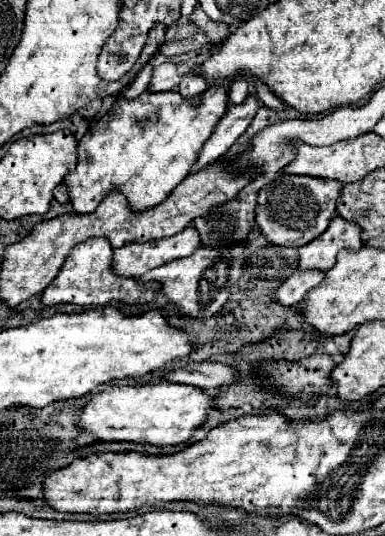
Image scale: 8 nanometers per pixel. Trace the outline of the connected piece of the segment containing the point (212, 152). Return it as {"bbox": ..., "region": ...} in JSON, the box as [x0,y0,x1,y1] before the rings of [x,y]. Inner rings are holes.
{"bbox":[189,95,259,175],"region":[[[249,95],[243,105],[237,105],[237,107],[227,109],[227,113],[221,117],[221,121],[215,127],[215,131],[211,133],[211,137],[201,147],[201,151],[197,155],[197,161],[189,169],[189,175],[201,171],[211,161],[219,159],[245,133],[245,129],[253,121],[257,109],[259,109],[257,107],[257,99],[253,95]]]}

